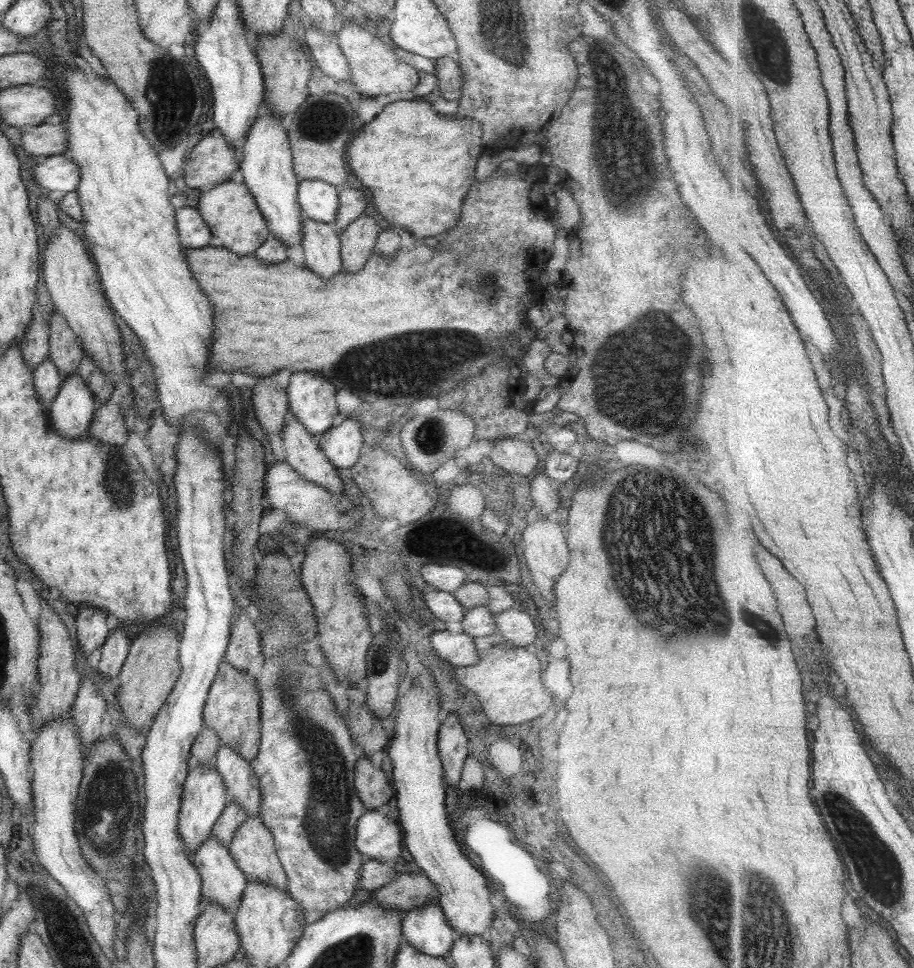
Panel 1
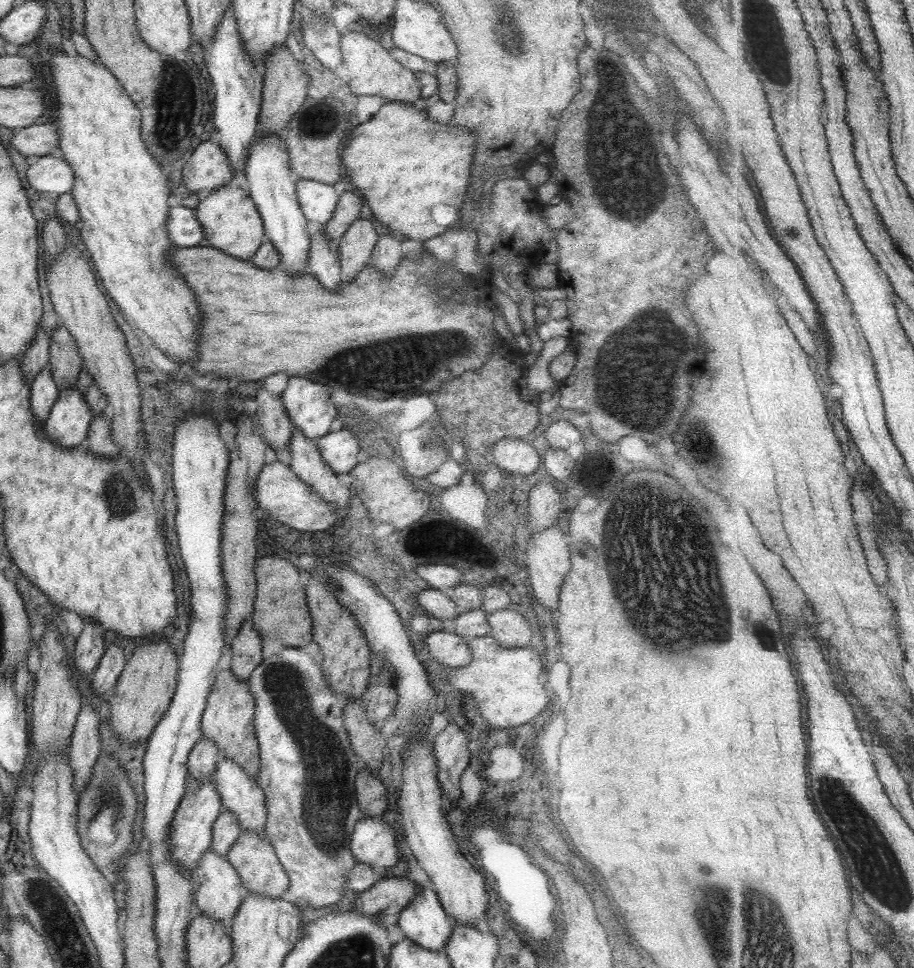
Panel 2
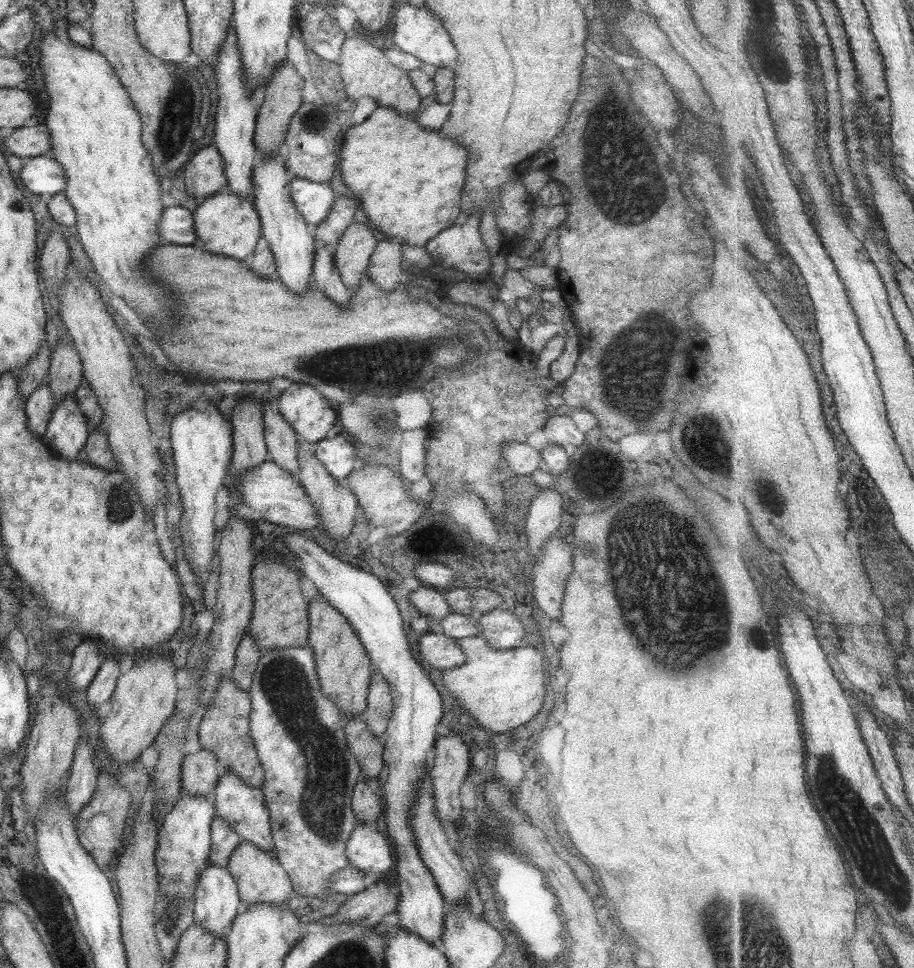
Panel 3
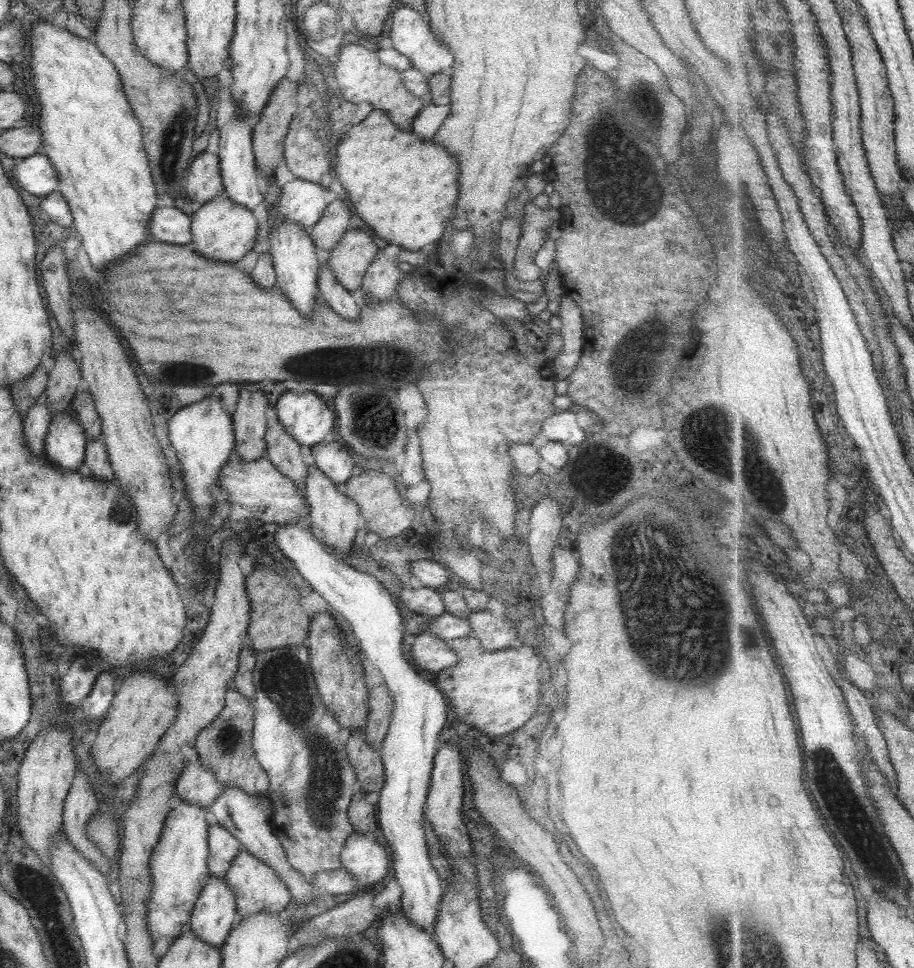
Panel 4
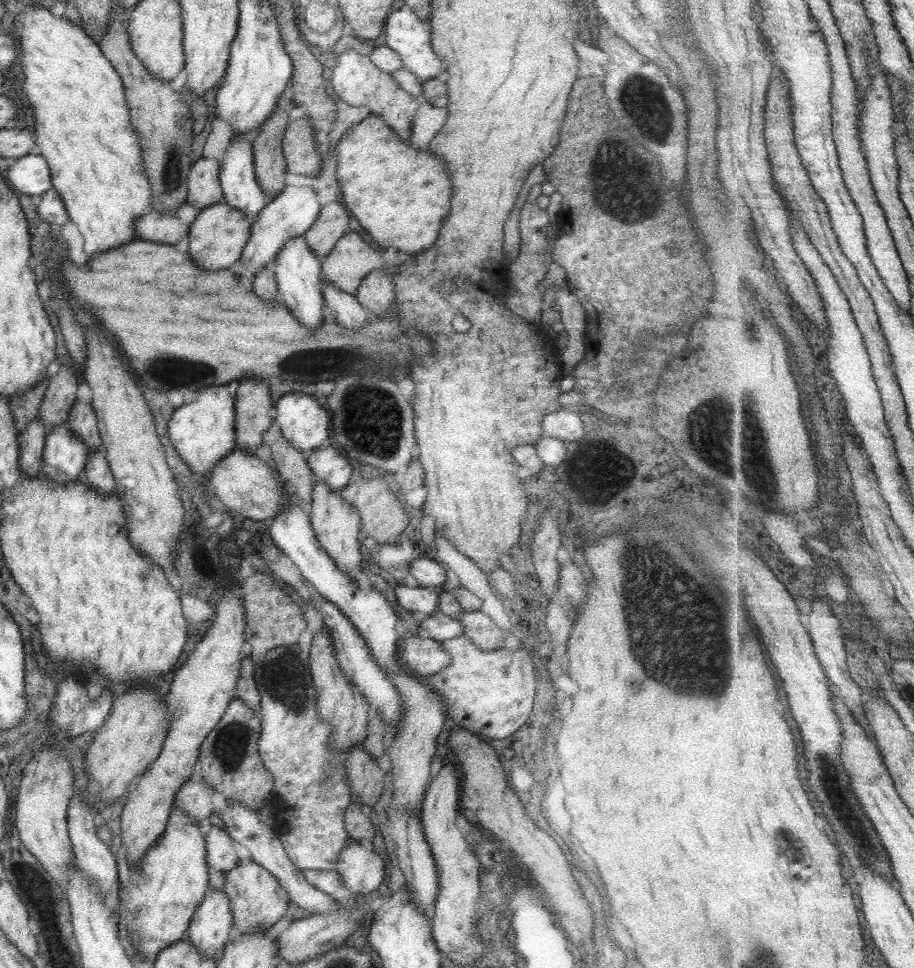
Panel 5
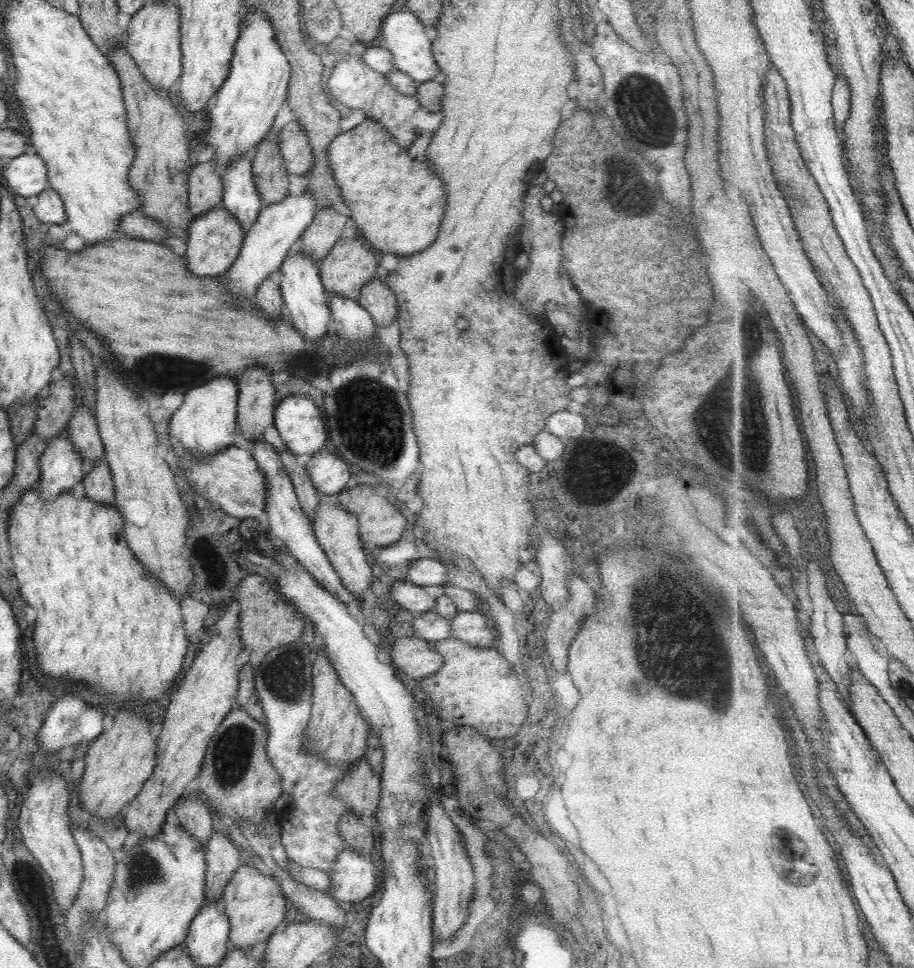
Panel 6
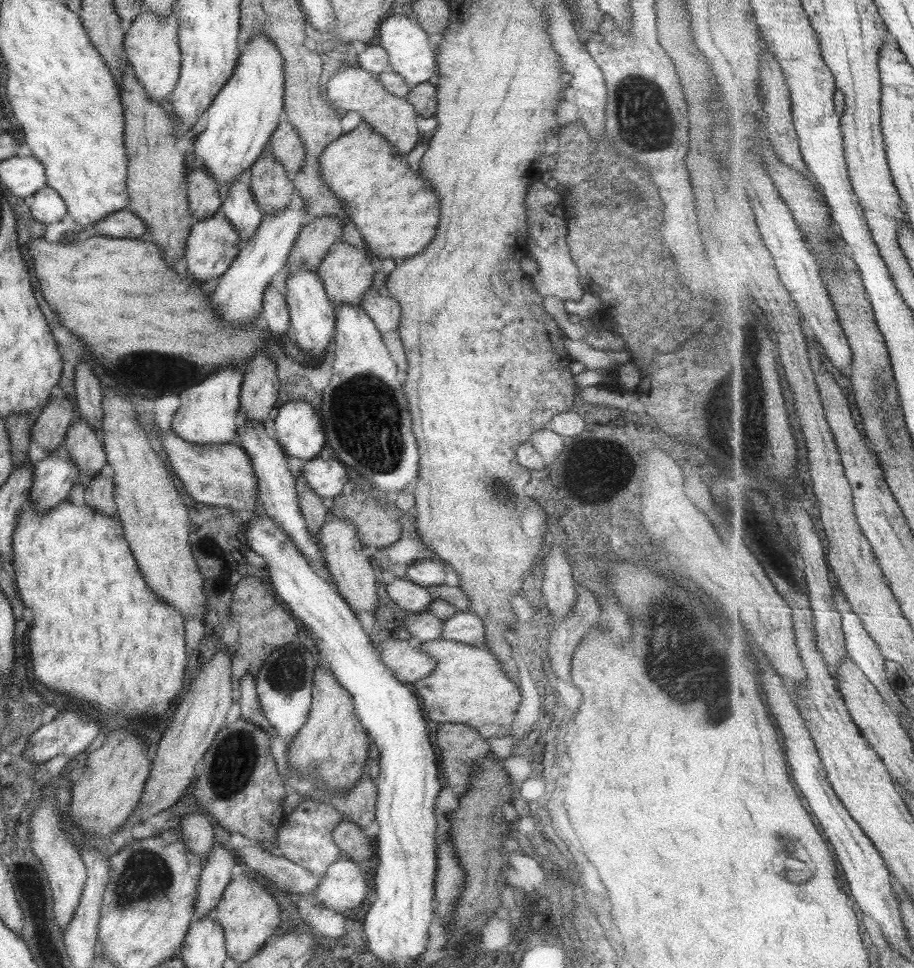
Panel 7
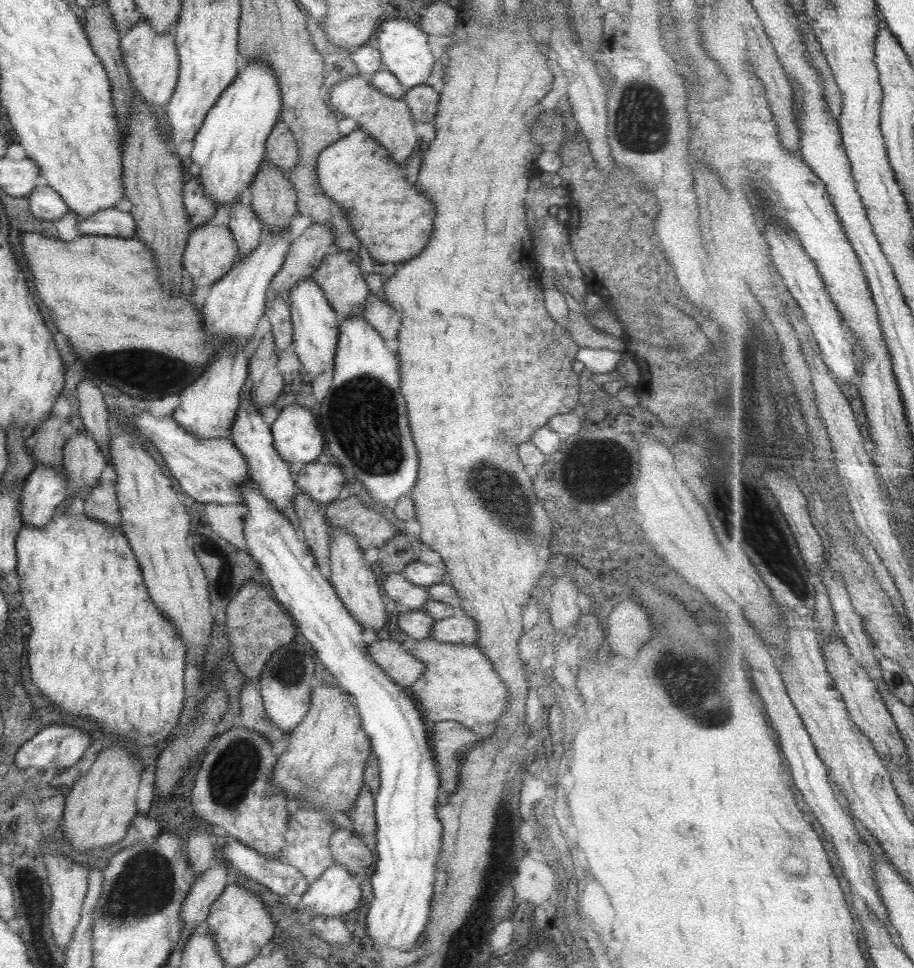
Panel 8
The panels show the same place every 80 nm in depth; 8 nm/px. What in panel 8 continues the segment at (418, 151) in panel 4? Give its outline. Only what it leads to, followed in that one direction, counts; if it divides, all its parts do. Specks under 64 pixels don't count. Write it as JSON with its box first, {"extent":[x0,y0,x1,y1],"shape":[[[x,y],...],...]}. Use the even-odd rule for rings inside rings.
{"extent":[316,128,433,266],"shape":[[[360,128],[337,138],[317,155],[316,181],[321,192],[324,192],[324,195],[340,208],[341,213],[345,214],[360,246],[367,250],[367,254],[374,262],[398,266],[417,256],[429,240],[433,218],[431,204],[427,202],[425,196],[415,190],[414,186],[405,182],[401,165],[395,164],[388,157],[387,151]]]}

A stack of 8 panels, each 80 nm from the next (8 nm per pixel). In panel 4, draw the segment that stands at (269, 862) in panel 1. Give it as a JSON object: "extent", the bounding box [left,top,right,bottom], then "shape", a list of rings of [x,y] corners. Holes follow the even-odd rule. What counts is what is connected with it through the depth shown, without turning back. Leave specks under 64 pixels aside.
{"extent":[224,850,291,917],"shape":[[[246,850],[238,852],[226,870],[224,881],[229,885],[229,890],[235,897],[235,908],[237,917],[251,917],[255,913],[267,913],[277,915],[281,910],[286,909],[291,901],[289,889],[283,885],[276,872],[272,871],[267,864],[251,856]]]}

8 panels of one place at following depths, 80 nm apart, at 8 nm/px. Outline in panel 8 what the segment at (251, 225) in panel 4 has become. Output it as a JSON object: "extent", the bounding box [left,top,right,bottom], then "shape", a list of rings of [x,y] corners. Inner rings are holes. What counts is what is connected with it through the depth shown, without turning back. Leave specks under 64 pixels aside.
{"extent":[182,224,237,286],"shape":[[[205,224],[191,230],[186,238],[182,252],[182,268],[191,278],[192,286],[209,286],[217,282],[233,266],[236,260],[237,247],[229,229],[225,226]]]}

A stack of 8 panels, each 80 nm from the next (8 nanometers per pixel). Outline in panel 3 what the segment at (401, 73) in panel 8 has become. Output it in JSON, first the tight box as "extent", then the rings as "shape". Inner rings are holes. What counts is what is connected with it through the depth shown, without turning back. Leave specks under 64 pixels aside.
{"extent":[392,2,457,71],"shape":[[[397,2],[393,10],[393,26],[392,44],[401,52],[416,56],[421,65],[453,71],[457,58],[455,47],[447,31],[425,6],[415,8],[413,5]]]}

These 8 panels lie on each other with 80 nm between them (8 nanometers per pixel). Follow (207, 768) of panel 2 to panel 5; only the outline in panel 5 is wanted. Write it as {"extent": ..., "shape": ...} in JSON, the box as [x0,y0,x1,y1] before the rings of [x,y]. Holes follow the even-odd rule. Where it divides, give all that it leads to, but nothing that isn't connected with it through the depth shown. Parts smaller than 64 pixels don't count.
{"extent":[172,774,212,830],"shape":[[[197,774],[190,776],[175,795],[172,808],[180,810],[185,816],[199,824],[201,830],[208,826],[207,818],[212,812],[209,797],[212,790]]]}

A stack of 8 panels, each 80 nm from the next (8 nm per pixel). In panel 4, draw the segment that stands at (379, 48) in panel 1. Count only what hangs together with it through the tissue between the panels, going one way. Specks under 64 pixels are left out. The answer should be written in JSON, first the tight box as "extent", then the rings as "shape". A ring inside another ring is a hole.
{"extent":[329,44,421,130],"shape":[[[346,44],[340,47],[331,68],[332,76],[329,80],[336,85],[333,88],[345,102],[359,104],[367,102],[372,110],[386,112],[389,120],[398,128],[410,130],[415,115],[421,110],[421,103],[401,84],[400,74],[381,65],[376,53],[359,46],[358,44]]]}

